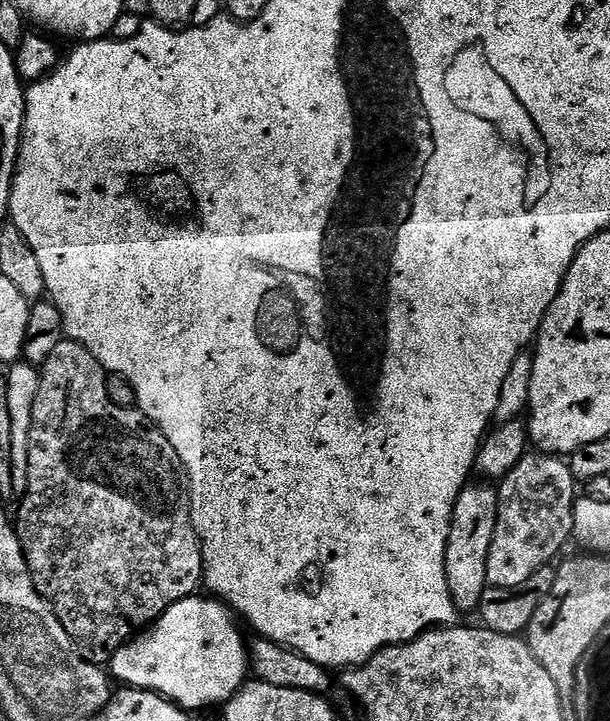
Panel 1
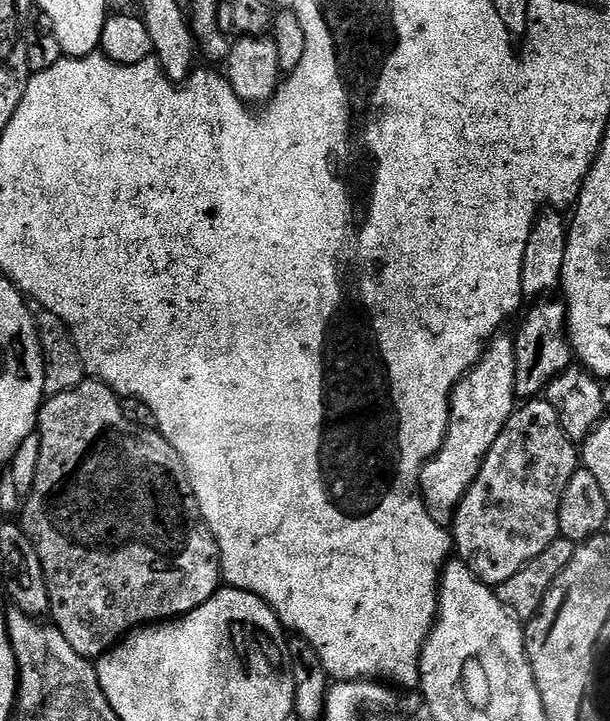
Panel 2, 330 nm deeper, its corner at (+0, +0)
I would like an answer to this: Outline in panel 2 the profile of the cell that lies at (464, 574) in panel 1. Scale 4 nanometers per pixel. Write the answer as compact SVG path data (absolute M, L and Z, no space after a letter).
M497 334L488 341L480 361L454 386L446 438L420 469L420 496L430 518L443 528L451 529L454 514L466 490L470 490L474 478L478 478L478 470L482 470L490 446L498 442L498 434L502 434L506 422L518 407L514 378L516 341L511 335L504 335Z

